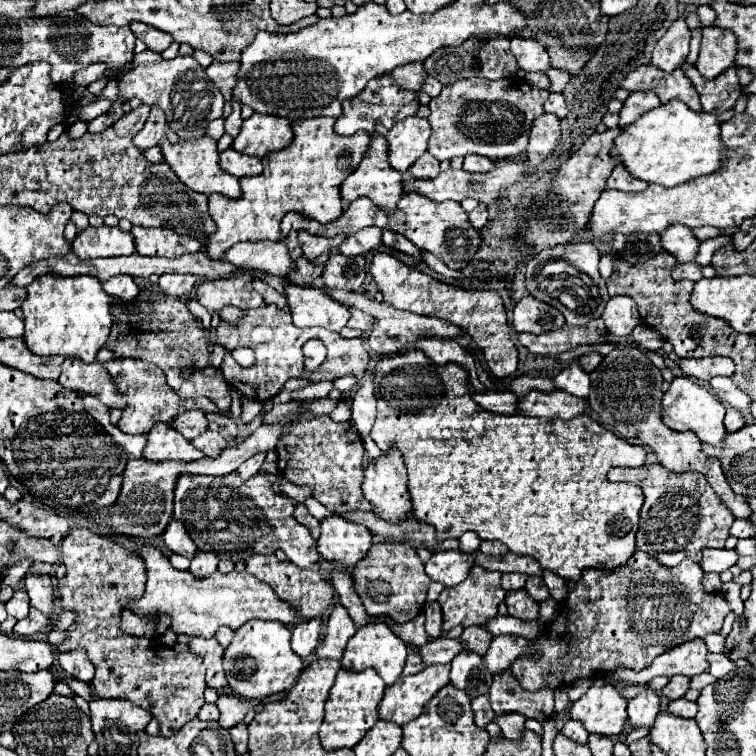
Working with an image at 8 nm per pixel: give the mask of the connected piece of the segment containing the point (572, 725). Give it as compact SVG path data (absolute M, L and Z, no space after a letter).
M567 719L567 721L563 723L563 727L561 727L561 733L563 733L565 737L577 741L577 743L587 743L587 735L589 735L589 733L585 731L583 723L579 723L579 721L575 721L575 719Z

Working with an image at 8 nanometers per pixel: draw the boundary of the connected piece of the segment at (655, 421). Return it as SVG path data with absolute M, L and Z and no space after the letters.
M617 347L611 353L607 353L603 357L603 361L597 365L597 369L591 373L591 393L589 393L589 405L593 411L593 417L607 427L609 431L613 431L615 435L619 435L621 439L625 439L627 443L633 445L643 445L649 447L659 463L669 469L669 471L699 471L707 477L707 481L711 483L713 491L723 499L723 503L727 503L727 507L731 507L735 517L741 519L749 519L751 517L751 509L747 507L745 499L741 495L735 495L723 475L721 463L717 457L707 457L701 449L701 441L695 433L687 431L687 433L679 433L669 429L663 419L661 419L661 401L663 401L663 375L661 369L657 369L651 359L647 357L647 353L643 353L637 347Z

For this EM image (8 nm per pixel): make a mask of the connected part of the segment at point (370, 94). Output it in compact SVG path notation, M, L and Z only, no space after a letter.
M389 77L385 79L373 79L355 99L343 101L343 113L335 123L337 135L353 135L359 129L365 129L369 133L375 133L375 121L381 121L387 129L391 129L395 123L403 121L409 115L415 115L419 107L419 101L413 91L405 91L397 87Z

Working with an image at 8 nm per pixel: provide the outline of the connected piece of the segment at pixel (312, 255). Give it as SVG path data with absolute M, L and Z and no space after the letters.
M299 231L299 243L301 243L301 249L303 249L303 255L305 255L309 261L315 261L323 251L335 251L335 249L341 245L343 239L345 239L345 235L327 239L327 237L309 235L307 231Z

